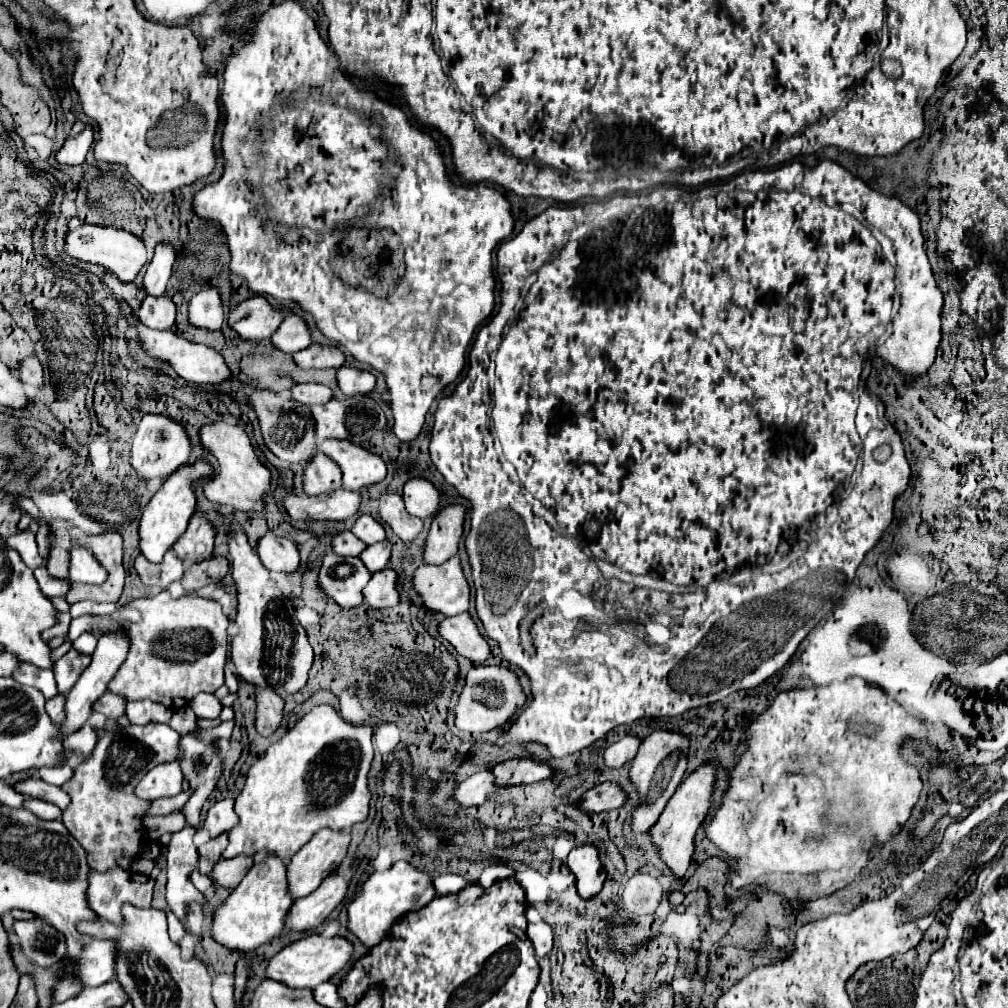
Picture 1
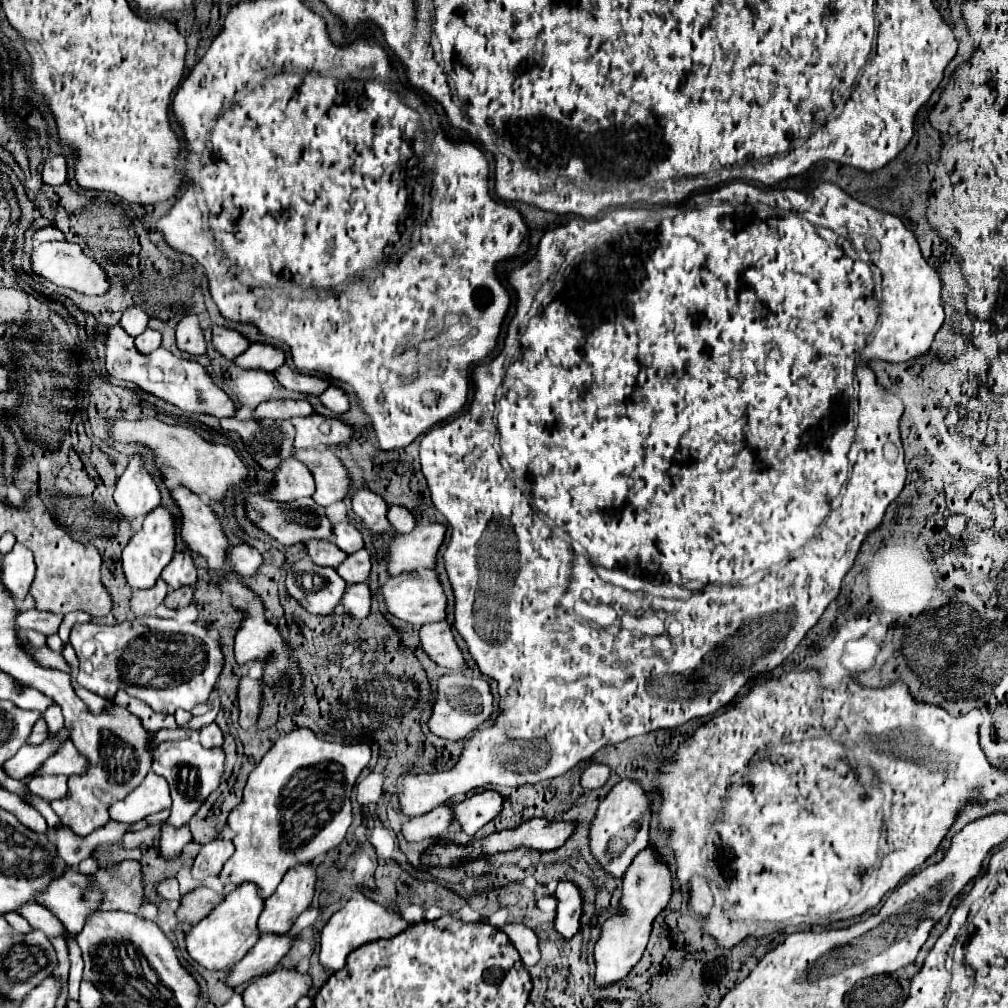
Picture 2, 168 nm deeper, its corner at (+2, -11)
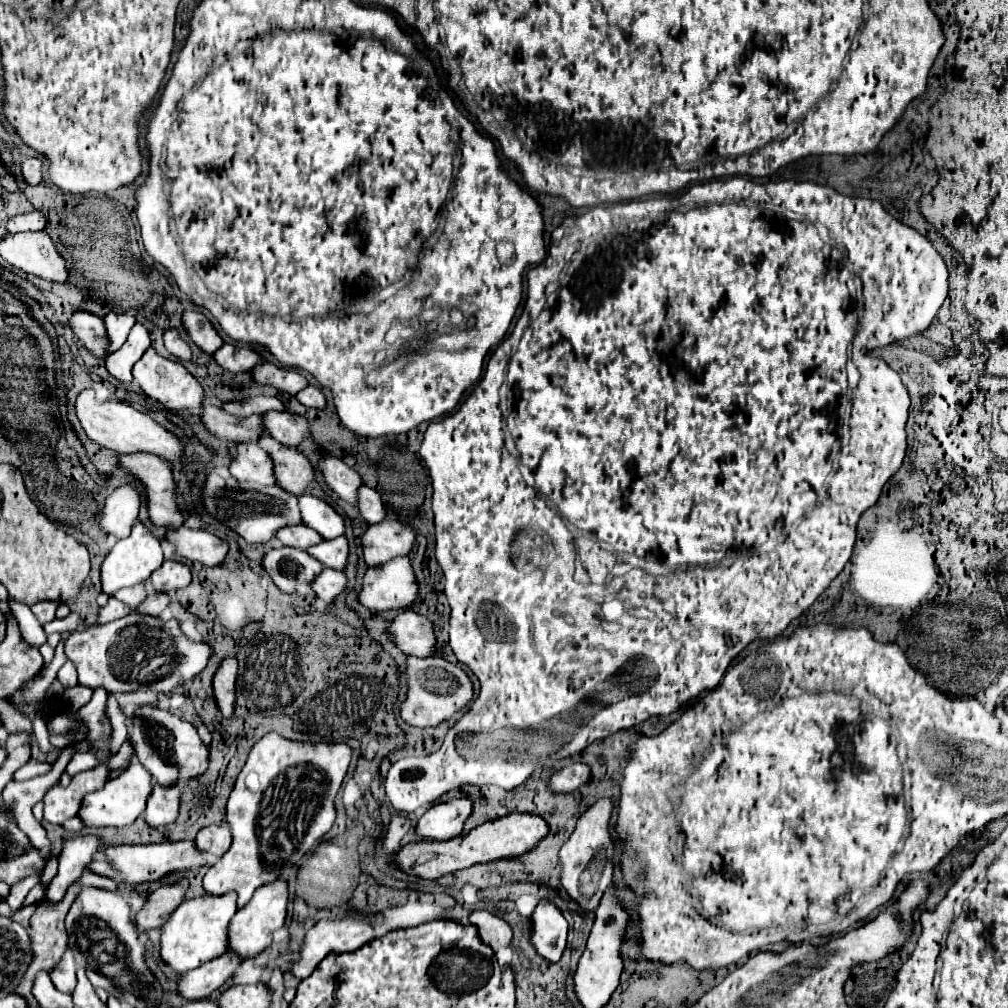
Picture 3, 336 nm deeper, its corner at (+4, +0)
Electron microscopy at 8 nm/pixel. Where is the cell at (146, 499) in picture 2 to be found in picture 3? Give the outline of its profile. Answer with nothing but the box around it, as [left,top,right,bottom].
[101,481,143,539]

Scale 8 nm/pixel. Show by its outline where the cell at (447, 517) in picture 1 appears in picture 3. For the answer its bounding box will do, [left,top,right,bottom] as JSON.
[363,515,415,567]

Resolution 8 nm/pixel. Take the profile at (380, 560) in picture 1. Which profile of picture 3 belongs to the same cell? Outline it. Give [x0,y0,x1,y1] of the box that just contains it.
[307,537,349,569]

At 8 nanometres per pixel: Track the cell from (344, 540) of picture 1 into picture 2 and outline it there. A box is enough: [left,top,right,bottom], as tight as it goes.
[305,540,347,568]

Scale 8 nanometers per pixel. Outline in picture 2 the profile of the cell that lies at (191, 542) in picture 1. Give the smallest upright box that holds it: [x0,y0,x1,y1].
[161,552,197,590]

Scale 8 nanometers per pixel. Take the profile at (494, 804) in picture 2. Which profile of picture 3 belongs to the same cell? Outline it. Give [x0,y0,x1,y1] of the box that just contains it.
[417,797,473,841]

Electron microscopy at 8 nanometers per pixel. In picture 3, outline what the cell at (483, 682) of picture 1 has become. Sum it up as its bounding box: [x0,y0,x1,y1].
[401,655,473,727]

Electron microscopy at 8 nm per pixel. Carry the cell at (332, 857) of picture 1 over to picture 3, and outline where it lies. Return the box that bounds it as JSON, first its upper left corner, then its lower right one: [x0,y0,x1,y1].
[229,879,289,959]

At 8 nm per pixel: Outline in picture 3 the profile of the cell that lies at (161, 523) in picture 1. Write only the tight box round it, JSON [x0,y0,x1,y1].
[101,521,163,593]

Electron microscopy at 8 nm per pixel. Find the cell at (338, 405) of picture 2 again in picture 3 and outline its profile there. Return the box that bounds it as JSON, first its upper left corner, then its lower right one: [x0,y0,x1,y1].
[297,385,327,409]

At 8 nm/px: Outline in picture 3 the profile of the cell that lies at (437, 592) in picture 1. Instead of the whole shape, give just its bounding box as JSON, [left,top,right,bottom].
[361,557,419,611]

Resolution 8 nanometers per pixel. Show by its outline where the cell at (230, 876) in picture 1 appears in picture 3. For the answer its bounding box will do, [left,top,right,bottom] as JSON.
[135,879,189,929]

